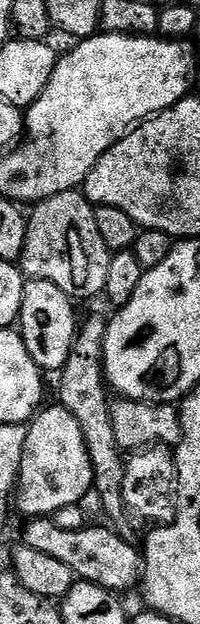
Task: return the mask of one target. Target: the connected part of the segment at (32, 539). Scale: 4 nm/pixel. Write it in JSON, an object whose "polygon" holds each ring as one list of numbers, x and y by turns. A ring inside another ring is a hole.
{"polygon":[[31,518,26,521,27,533,21,536,22,543,28,544,40,554,50,554,64,566,69,566,79,580,93,582,105,590,124,594,141,580,143,558,138,547,135,548,114,527,88,526,81,530,61,530,53,518]]}

